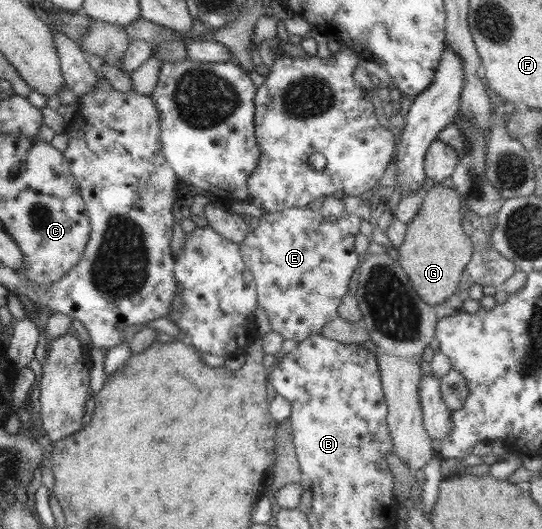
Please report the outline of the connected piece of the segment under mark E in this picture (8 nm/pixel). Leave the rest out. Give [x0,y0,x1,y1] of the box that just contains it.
[239,207,361,343]

